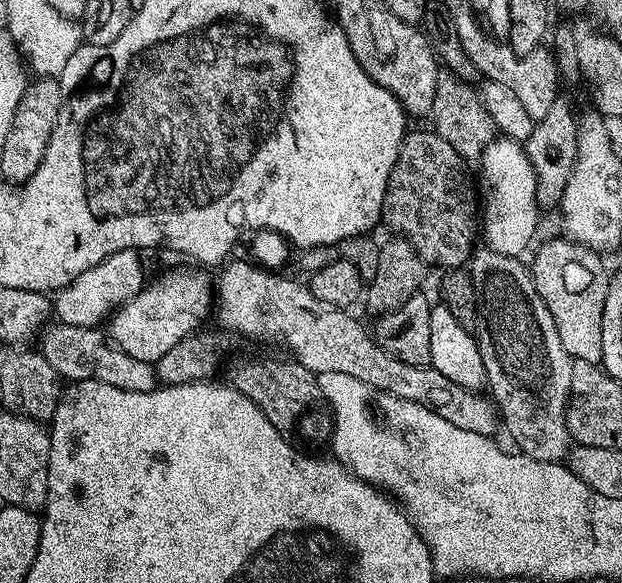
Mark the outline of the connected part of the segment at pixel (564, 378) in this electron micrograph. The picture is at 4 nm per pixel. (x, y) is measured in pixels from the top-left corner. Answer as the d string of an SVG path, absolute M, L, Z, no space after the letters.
M482 249L472 255L467 270L477 293L477 313L483 327L475 337L485 365L488 393L520 453L540 462L561 462L571 450L565 410L575 359L559 340L559 328L555 328L551 308L537 291L532 269L526 263L524 266L520 257Z

